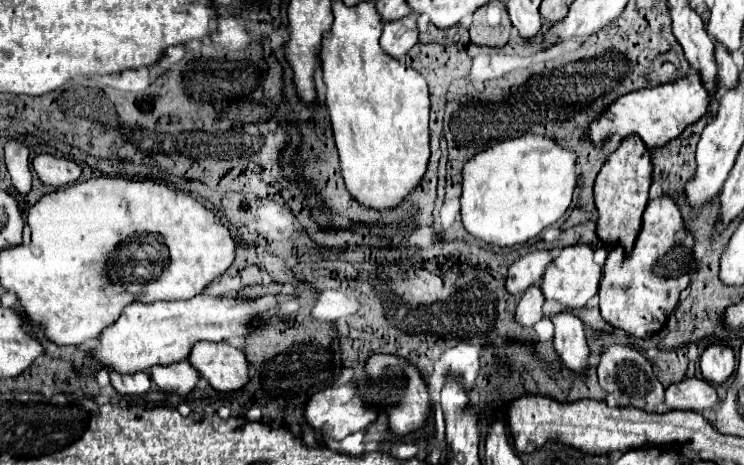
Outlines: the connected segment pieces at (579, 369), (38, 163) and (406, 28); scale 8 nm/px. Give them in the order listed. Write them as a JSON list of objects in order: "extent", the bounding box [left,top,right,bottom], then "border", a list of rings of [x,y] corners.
[{"extent":[550,312,588,376],"border":[[[554,312],[550,314],[554,324],[554,348],[560,354],[564,366],[578,376],[586,370],[588,362],[588,346],[584,338],[584,324],[570,312]]]},{"extent":[32,154,82,188],"border":[[[38,154],[34,160],[32,160],[32,166],[38,174],[38,178],[48,184],[48,186],[54,186],[54,188],[62,188],[62,186],[70,186],[74,184],[80,174],[82,174],[82,168],[68,160],[68,158],[56,158],[52,154]]]},{"extent":[380,12,418,58],"border":[[[414,12],[400,20],[388,20],[384,24],[380,46],[390,56],[402,58],[416,42],[418,42],[418,28],[416,28]]]}]

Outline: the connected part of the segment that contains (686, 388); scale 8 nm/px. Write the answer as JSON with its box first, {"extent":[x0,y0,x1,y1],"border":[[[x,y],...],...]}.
{"extent":[666,378,718,412],"border":[[[684,378],[682,382],[666,388],[666,404],[674,410],[704,412],[714,408],[716,402],[718,396],[714,386],[702,378]]]}

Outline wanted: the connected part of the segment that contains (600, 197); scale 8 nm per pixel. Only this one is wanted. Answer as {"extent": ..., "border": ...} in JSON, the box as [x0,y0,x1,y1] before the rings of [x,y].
{"extent":[594,134,652,248],"border":[[[632,134],[622,140],[622,144],[606,158],[594,186],[594,200],[598,208],[598,230],[596,234],[602,242],[622,244],[632,248],[642,226],[642,212],[648,202],[648,190],[652,184],[652,158],[650,148]]]}

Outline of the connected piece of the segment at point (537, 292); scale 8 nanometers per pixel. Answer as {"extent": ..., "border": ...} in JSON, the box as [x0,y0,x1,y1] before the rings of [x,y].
{"extent":[516,284,544,326],"border":[[[534,284],[520,296],[520,302],[516,308],[516,320],[522,326],[534,326],[544,316],[542,306],[544,306],[544,294],[542,294],[540,286]]]}

